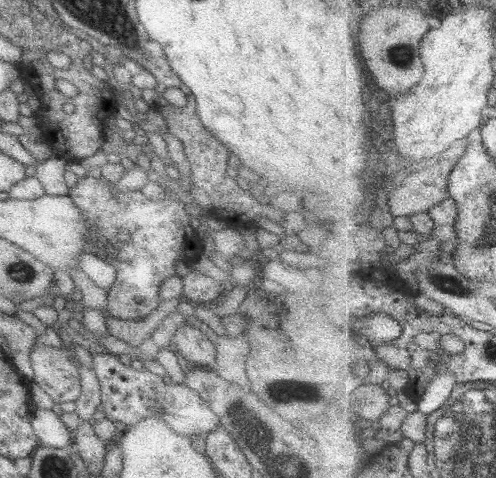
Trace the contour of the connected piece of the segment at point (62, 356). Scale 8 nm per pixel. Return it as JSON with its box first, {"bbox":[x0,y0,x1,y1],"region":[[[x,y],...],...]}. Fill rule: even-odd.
{"bbox":[29,343,80,403],"region":[[[35,343],[29,353],[33,372],[32,382],[37,384],[54,403],[73,402],[80,395],[80,375],[71,363],[73,350]]]}

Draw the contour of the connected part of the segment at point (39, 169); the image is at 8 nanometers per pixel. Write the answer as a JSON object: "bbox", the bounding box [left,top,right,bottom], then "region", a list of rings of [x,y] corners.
{"bbox":[34,155,68,196],"region":[[[57,155],[50,156],[43,162],[37,163],[34,177],[42,184],[44,194],[47,196],[65,196],[68,194],[68,186],[64,181],[63,169],[67,161]]]}

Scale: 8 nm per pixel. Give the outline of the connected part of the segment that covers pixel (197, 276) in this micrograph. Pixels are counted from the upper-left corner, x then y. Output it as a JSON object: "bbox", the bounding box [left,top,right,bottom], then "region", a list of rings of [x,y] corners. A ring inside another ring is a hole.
{"bbox":[181,270,224,304],"region":[[[193,270],[182,277],[183,292],[181,298],[192,304],[202,304],[217,300],[224,284],[218,279],[212,279],[209,275],[204,275]]]}

